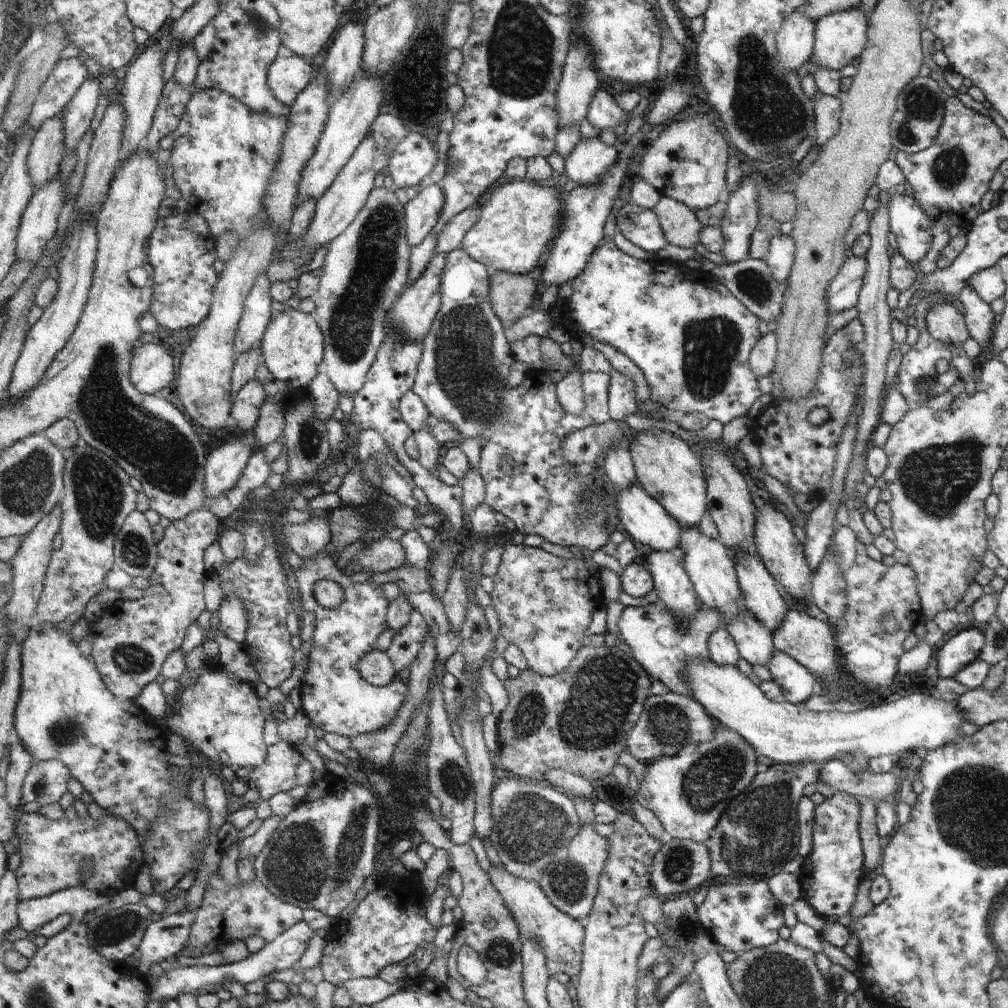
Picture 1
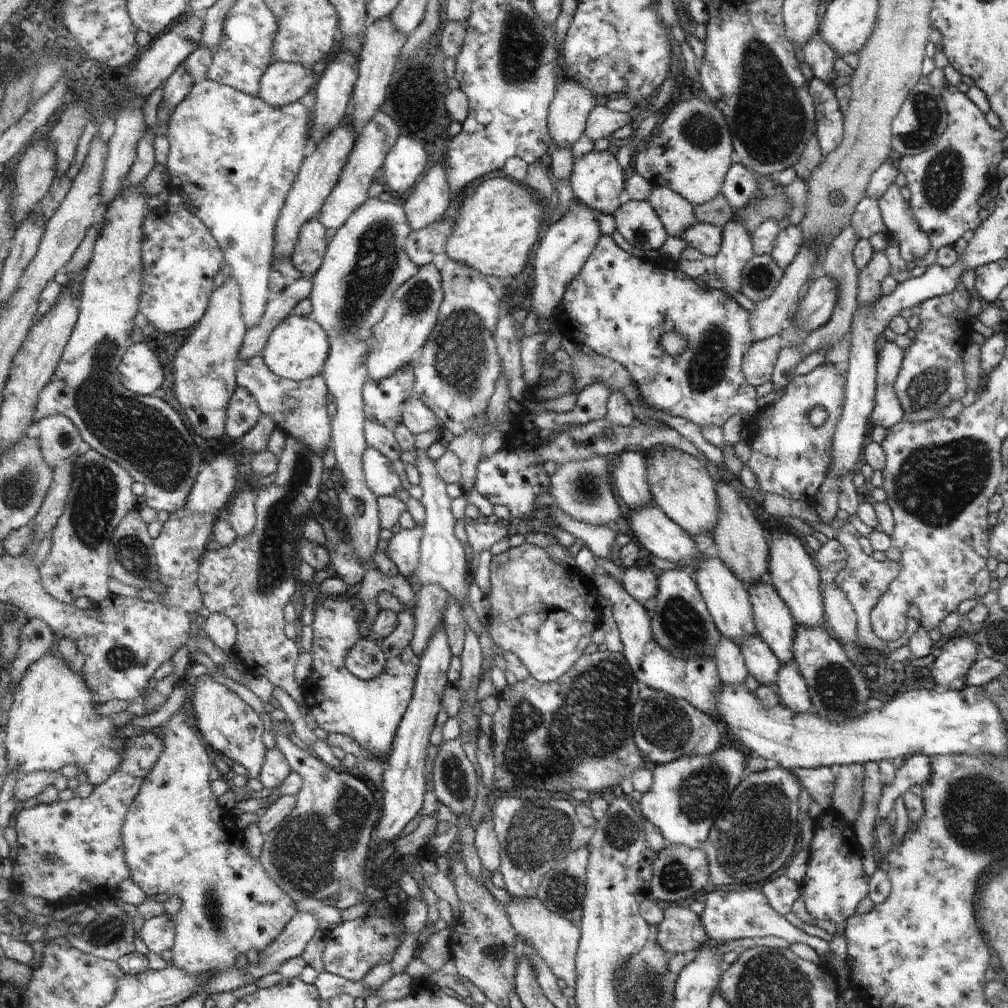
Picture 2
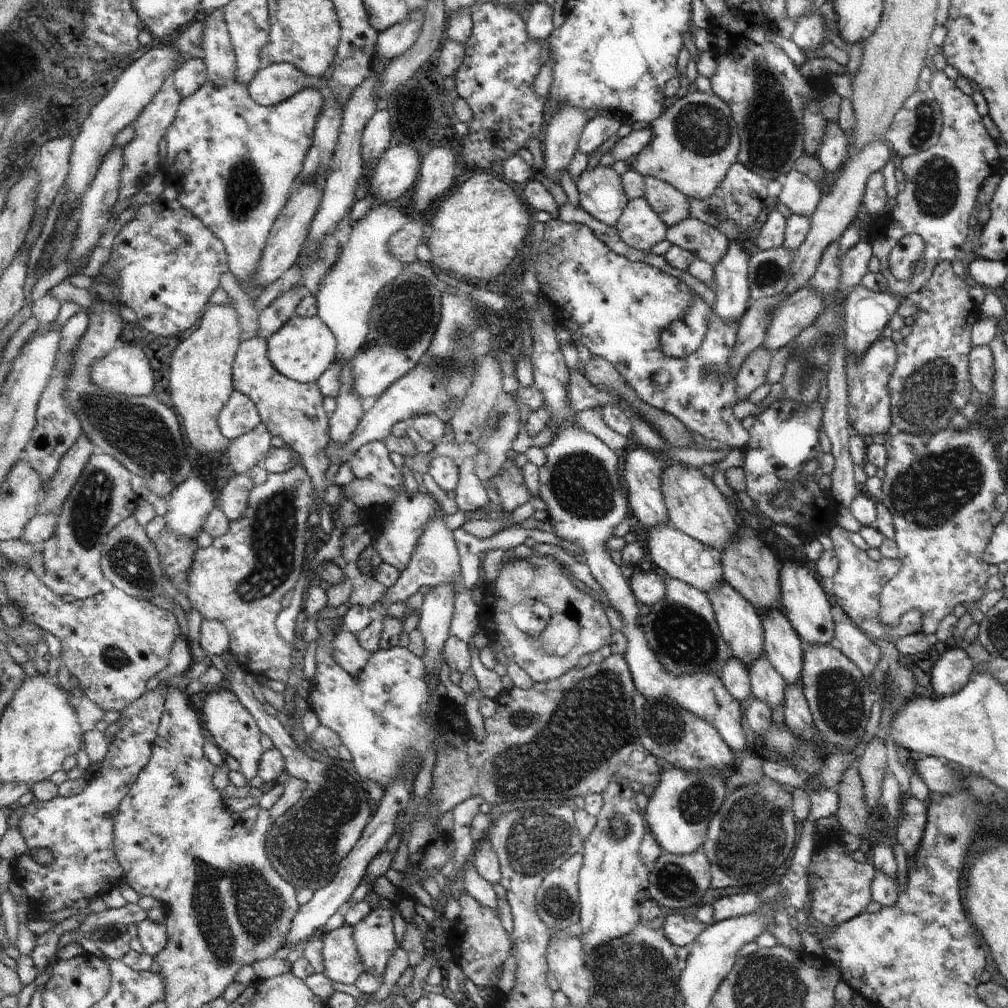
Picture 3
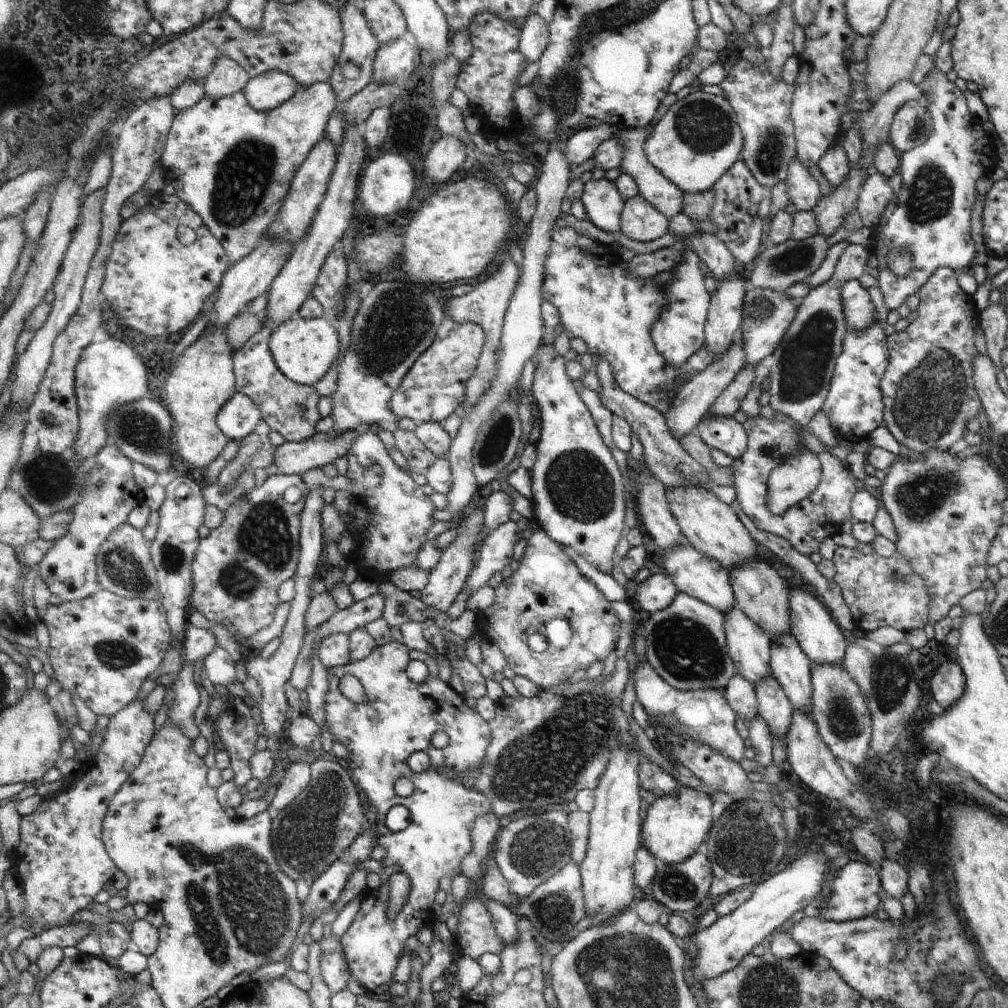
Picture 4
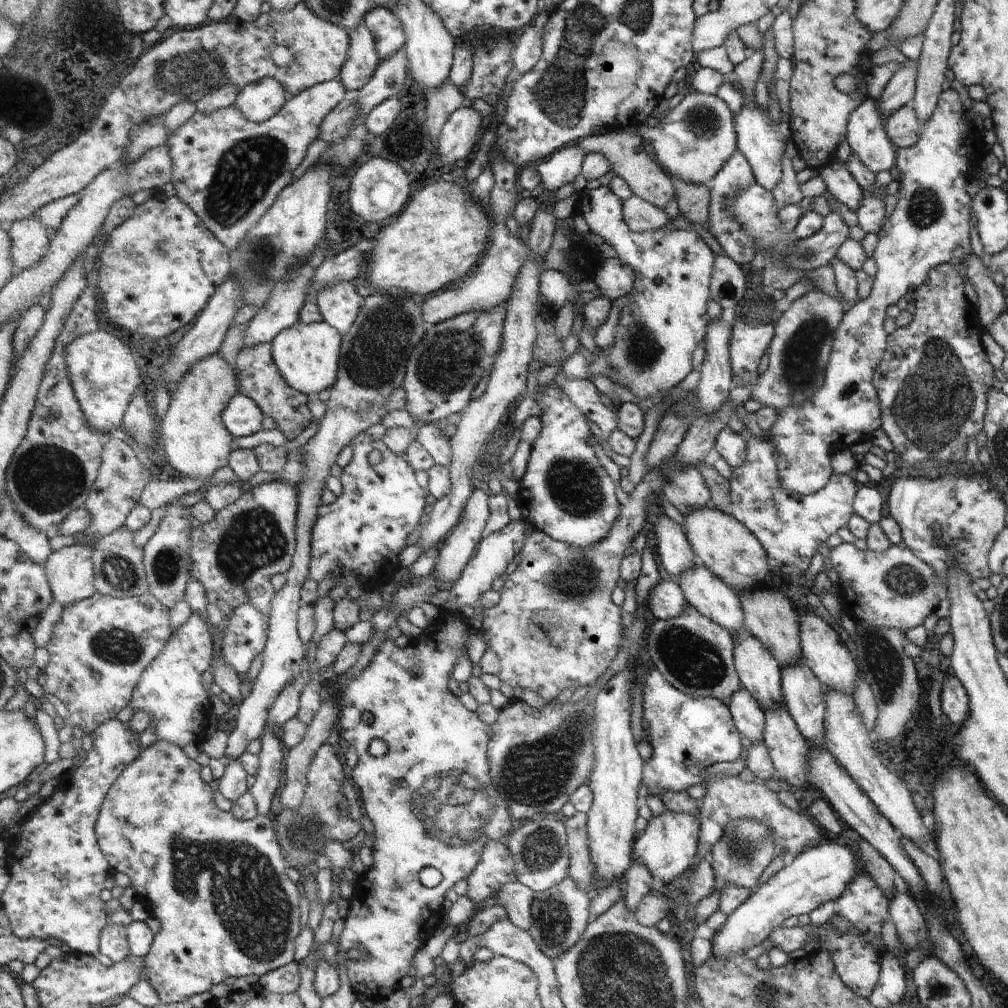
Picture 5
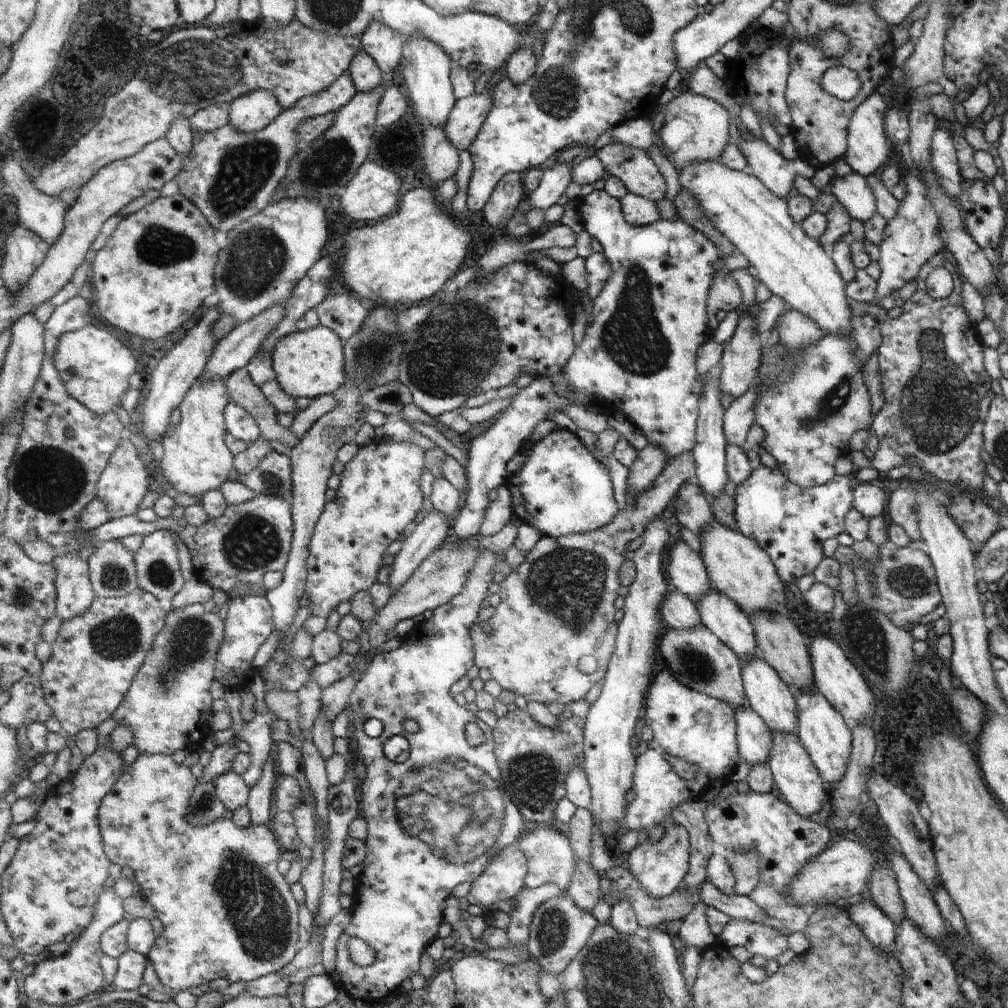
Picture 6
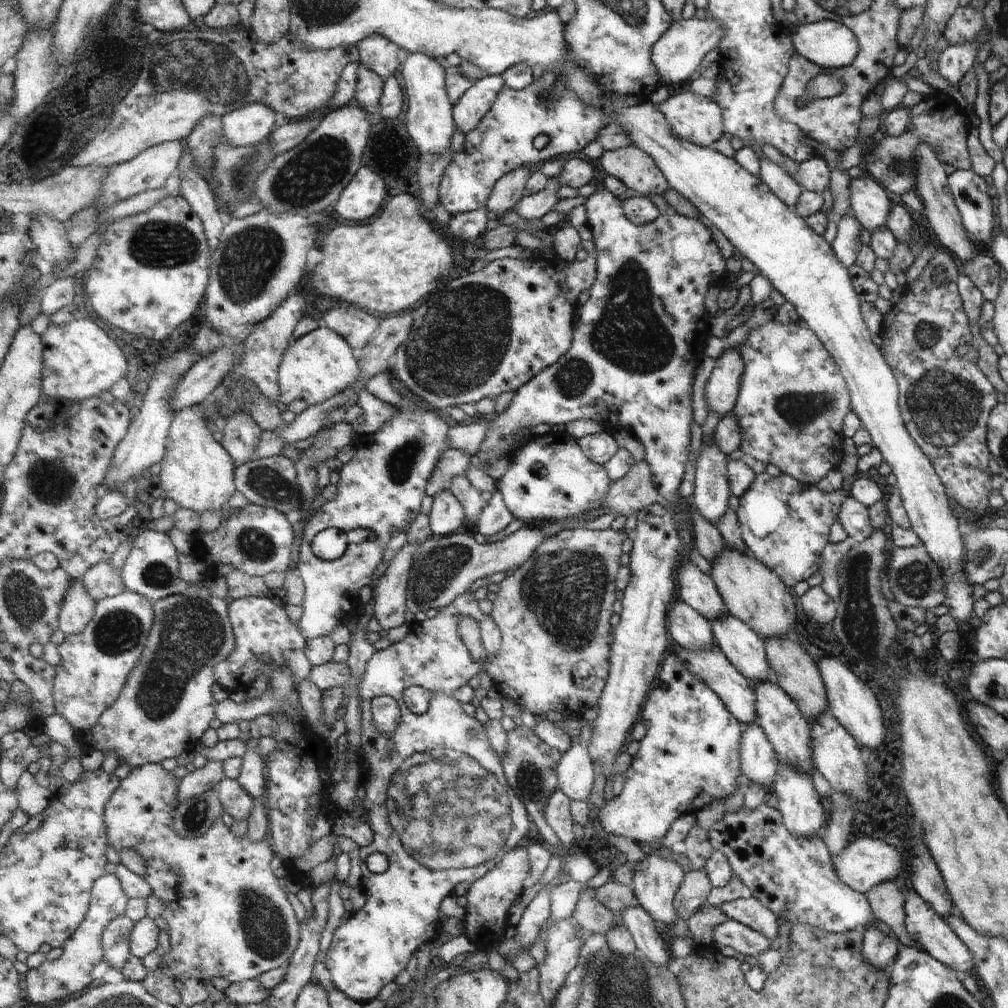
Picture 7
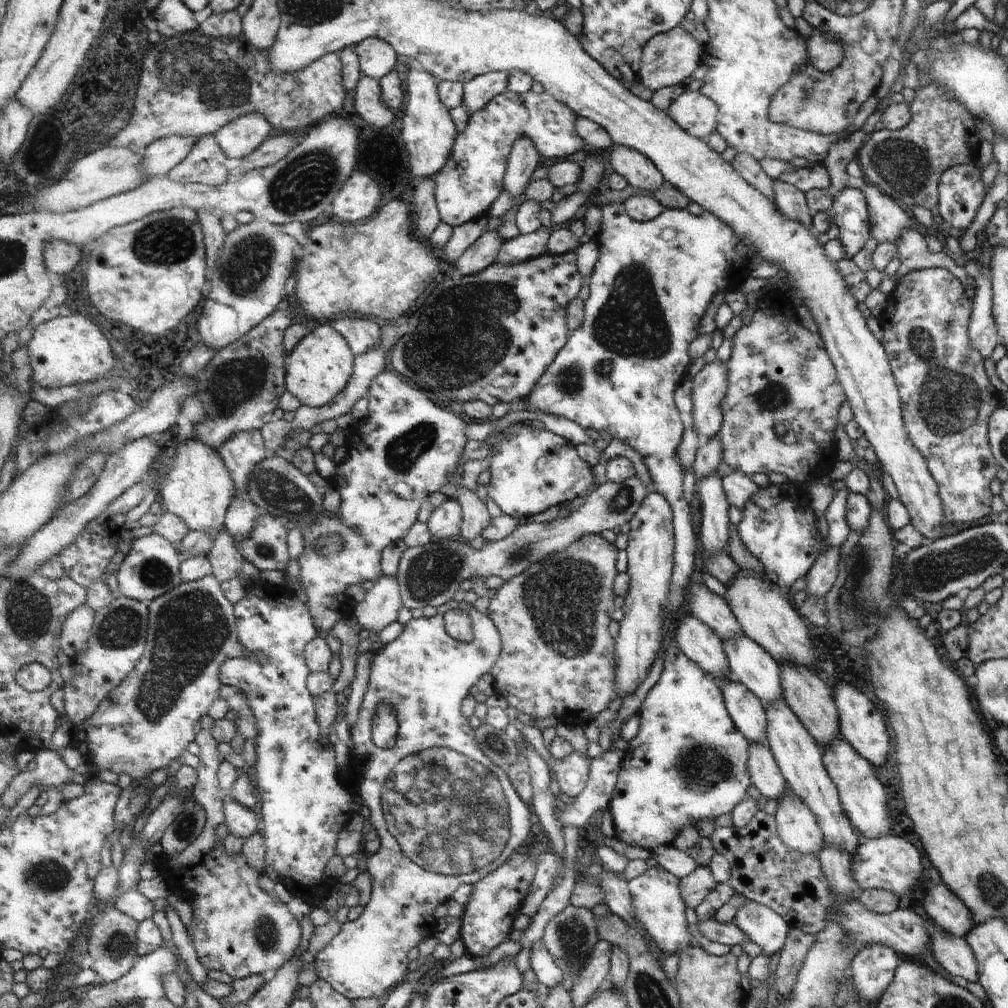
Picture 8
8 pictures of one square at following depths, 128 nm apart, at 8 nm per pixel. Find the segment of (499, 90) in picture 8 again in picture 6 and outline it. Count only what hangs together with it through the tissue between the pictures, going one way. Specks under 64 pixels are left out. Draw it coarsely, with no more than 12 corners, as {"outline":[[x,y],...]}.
{"outline":[[488,90],[458,100],[446,122],[448,141],[469,150],[493,104]]}

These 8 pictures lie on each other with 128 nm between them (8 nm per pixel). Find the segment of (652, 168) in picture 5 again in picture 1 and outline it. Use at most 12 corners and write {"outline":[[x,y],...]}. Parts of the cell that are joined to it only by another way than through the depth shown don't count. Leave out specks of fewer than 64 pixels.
{"outline":[[664,196],[654,206],[671,245],[693,249],[703,223],[686,204]]}

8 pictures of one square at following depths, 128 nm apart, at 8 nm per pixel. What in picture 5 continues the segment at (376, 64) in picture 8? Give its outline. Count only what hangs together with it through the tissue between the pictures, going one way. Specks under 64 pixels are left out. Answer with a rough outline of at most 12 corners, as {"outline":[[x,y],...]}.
{"outline":[[379,5],[365,18],[381,60],[406,45],[398,15]]}

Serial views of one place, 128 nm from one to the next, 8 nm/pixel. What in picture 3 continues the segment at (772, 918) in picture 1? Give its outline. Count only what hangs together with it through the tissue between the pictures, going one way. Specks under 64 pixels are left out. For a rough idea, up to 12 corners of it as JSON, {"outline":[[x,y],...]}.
{"outline":[[737,893],[712,903],[713,923],[750,915],[759,894]]}

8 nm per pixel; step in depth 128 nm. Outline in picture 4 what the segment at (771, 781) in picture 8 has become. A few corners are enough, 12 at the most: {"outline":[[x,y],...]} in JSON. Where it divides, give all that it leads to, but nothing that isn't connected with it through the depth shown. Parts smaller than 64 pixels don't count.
{"outline":[[733,673],[721,690],[739,716],[756,714],[753,684]]}

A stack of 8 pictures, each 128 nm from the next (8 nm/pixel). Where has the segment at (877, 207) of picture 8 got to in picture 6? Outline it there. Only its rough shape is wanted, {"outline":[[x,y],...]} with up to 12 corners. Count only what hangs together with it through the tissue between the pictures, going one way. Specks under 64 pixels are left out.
{"outline":[[860,174],[833,176],[830,193],[851,219],[865,223],[876,212]]}

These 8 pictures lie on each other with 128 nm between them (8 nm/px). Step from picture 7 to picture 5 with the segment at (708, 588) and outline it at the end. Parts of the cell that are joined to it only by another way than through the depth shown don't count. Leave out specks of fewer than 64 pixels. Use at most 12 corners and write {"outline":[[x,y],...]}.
{"outline":[[659,515],[660,561],[672,580],[702,564],[684,528]]}

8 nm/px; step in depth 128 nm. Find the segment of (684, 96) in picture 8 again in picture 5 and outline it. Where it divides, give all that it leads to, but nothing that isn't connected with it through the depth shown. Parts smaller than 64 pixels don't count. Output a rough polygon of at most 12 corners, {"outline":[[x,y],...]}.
{"outline":[[688,94],[634,126],[669,174],[707,185],[737,150],[735,115]]}

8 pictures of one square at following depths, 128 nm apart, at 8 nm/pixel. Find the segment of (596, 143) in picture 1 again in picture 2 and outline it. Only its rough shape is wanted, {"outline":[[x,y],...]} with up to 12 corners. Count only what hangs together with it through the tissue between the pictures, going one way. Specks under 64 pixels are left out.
{"outline":[[615,155],[574,158],[575,198],[615,214],[626,190]]}

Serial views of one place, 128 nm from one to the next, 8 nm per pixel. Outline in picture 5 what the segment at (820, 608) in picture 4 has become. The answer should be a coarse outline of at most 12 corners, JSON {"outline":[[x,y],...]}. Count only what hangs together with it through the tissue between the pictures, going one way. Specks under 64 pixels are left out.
{"outline":[[816,614],[798,616],[800,663],[824,689],[852,698],[847,647]]}

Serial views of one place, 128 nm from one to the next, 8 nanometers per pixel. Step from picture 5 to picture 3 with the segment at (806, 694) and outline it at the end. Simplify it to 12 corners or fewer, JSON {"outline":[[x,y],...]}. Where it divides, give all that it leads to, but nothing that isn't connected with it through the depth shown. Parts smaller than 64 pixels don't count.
{"outline":[[779,608],[761,611],[763,654],[797,683],[803,641]]}

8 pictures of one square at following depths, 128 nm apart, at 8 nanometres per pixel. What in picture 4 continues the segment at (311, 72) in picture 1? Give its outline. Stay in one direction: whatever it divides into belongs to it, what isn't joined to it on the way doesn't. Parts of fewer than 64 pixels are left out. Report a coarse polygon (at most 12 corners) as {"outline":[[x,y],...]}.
{"outline":[[283,71],[250,79],[244,93],[259,112],[290,101],[300,82]]}

